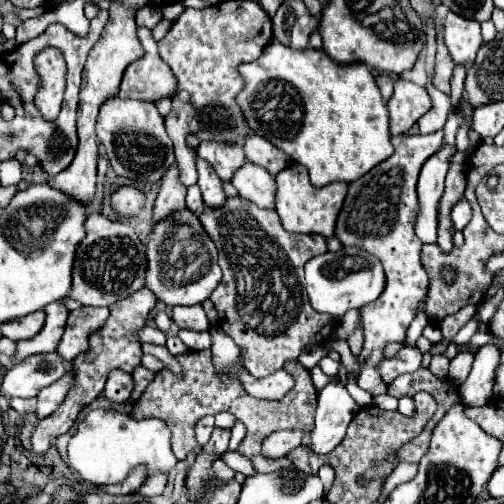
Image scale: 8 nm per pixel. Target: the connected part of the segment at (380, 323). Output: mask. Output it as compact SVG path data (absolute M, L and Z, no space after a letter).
M436 131L430 135L396 135L392 137L394 155L374 169L370 169L364 177L356 179L348 185L348 195L344 207L338 215L336 223L336 237L346 247L360 247L374 257L378 257L386 271L386 289L384 293L372 301L370 305L362 307L364 319L364 349L360 353L360 377L358 387L368 391L372 397L384 395L386 385L382 385L380 373L376 365L380 363L382 349L390 341L404 343L406 329L410 327L418 303L428 293L428 275L420 263L420 249L422 241L414 233L414 219L418 209L418 195L416 195L416 181L422 165L442 147L444 131Z

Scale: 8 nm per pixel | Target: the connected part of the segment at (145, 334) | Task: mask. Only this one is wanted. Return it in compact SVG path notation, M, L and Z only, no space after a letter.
M146 327L140 331L140 341L142 343L154 343L154 345L164 345L166 343L166 333L162 333L156 327Z

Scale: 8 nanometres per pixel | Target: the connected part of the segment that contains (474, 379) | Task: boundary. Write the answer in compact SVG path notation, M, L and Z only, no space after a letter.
M484 345L474 357L468 379L460 385L460 397L466 407L482 407L492 397L494 375L500 365L500 351L496 345Z

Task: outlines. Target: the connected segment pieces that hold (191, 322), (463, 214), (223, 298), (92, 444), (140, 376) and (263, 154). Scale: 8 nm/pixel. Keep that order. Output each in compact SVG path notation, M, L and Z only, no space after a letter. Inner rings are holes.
M202 305L174 307L174 311L172 311L172 321L174 321L180 329L192 329L192 331L208 331L208 327L210 327Z
M462 199L460 203L454 205L454 209L452 209L452 221L454 221L454 227L458 231L462 231L468 225L470 217L472 217L472 207L468 205L466 199Z
M228 199L222 209L206 207L206 211L200 215L200 221L218 247L218 265L222 267L224 273L210 301L218 311L218 325L242 349L244 365L250 375L254 375L256 379L268 377L274 371L282 369L286 361L296 361L304 347L312 343L324 343L332 335L332 331L340 325L342 319L314 311L302 281L306 261L328 251L322 235L288 233L286 229L282 229L282 223L278 221L278 213L274 209L260 209L244 199ZM322 327L324 327L324 339L316 337Z
M94 409L82 423L78 423L78 431L68 443L68 463L82 479L104 487L124 481L140 463L148 467L148 475L154 475L156 471L170 471L176 465L176 457L170 447L170 429L164 421L136 421L134 417L114 409Z
M138 367L138 369L134 369L132 379L134 379L134 389L132 389L132 395L130 395L130 403L134 403L134 401L142 395L142 391L144 391L144 389L148 387L148 383L154 379L154 373L148 371L146 367Z
M252 135L246 139L244 153L250 163L264 167L270 175L278 175L286 165L292 163L292 159L286 157L286 153L274 149L274 145L270 145L270 141L266 141L258 135Z

